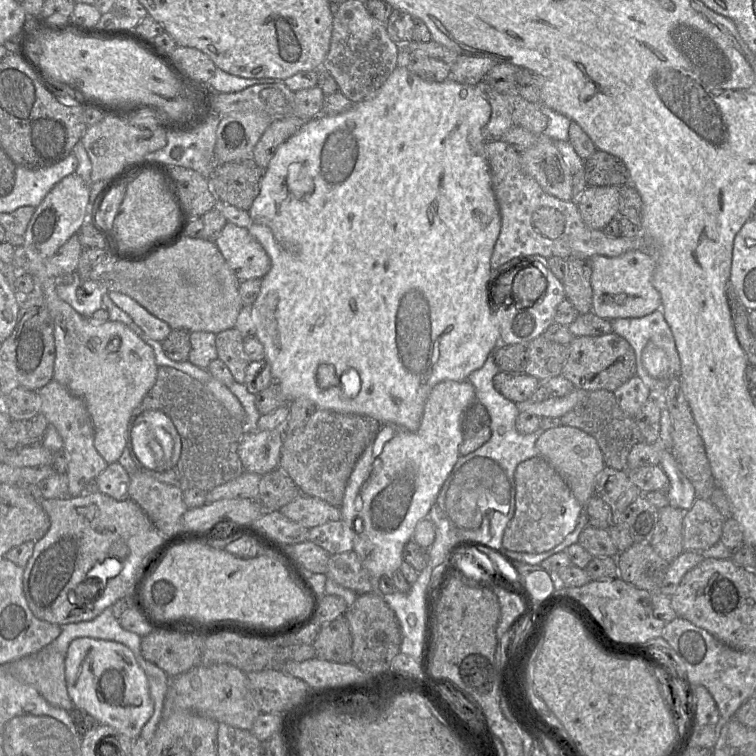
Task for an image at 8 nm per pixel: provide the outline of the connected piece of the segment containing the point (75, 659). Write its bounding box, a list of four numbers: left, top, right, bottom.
[65,637,153,739]

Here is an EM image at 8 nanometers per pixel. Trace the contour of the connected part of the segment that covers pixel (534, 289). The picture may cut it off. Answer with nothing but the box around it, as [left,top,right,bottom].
[511,266,547,308]

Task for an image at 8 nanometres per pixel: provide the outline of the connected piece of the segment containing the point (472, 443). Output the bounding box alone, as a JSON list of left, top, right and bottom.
[460,400,491,456]

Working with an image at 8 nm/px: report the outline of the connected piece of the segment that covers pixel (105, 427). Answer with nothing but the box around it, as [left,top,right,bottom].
[38,277,158,463]

